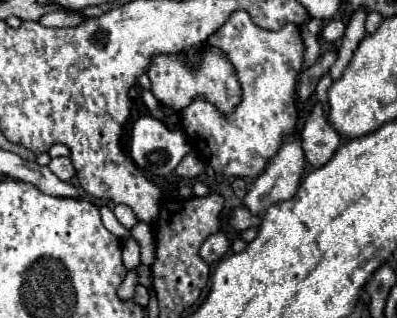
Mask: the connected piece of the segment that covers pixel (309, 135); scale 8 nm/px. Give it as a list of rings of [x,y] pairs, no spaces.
[[[316,103],[300,131],[300,143],[306,161],[312,167],[322,167],[340,145],[338,133],[328,125],[322,105]]]

